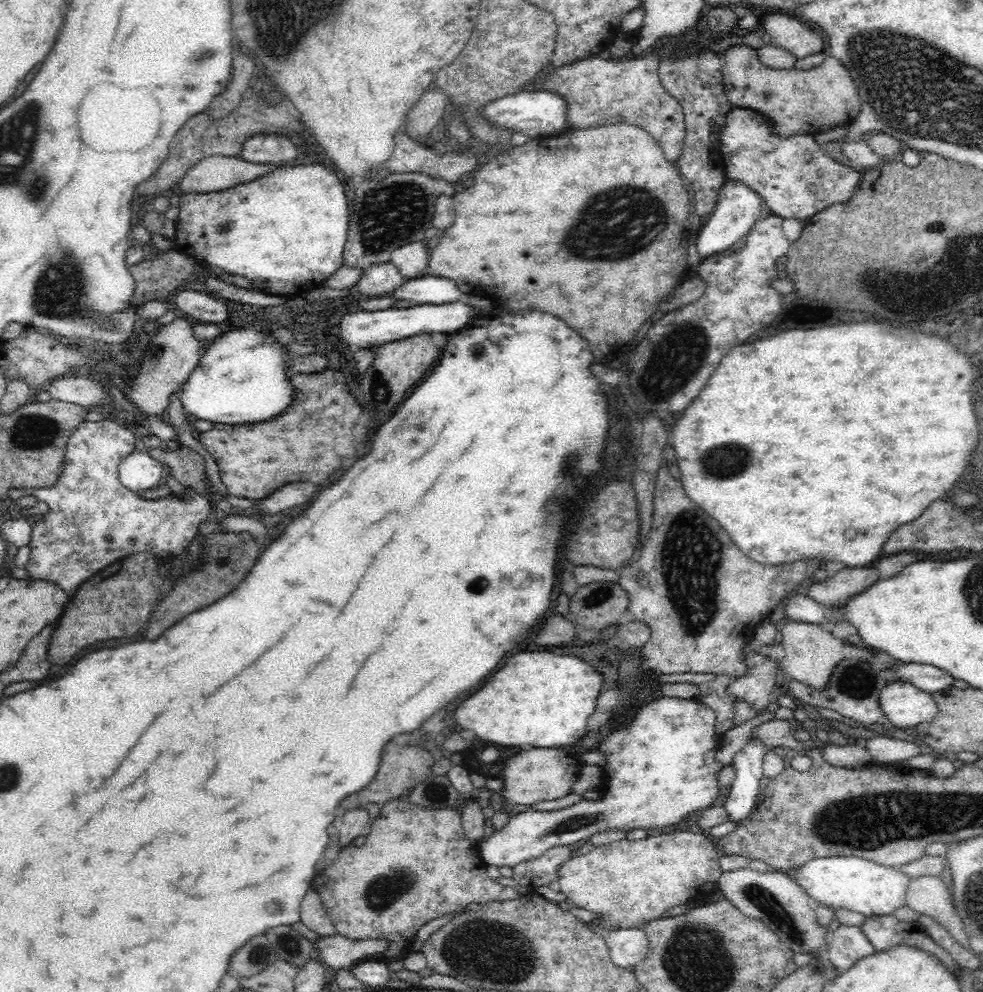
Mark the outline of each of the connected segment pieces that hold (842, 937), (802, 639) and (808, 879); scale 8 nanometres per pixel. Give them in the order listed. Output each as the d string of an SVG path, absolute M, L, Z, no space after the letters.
M843 926L829 935L828 961L842 973L862 958L875 954L875 949L858 926Z
M787 617L779 624L778 637L779 647L783 649L779 666L792 681L802 682L802 685L822 691L828 685L835 665L844 658L843 649L847 642L836 638L823 624L792 621Z
M828 857L810 860L790 873L797 886L817 905L835 911L844 909L864 917L890 915L906 905L905 898L911 878L898 868L880 866L879 863L858 857Z

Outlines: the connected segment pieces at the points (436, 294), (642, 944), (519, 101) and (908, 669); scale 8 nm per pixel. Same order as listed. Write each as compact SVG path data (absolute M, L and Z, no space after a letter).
M426 274L424 277L408 279L402 286L388 292L385 296L398 300L409 300L414 304L443 305L444 303L463 302L472 305L474 309L492 312L496 304L481 296L462 294L462 291L449 278Z
M628 928L628 930L614 929L611 931L598 930L608 944L609 958L617 967L631 970L637 963L647 958L649 948L646 943L645 932Z
M522 92L516 96L506 96L502 100L490 102L483 110L487 122L508 128L511 132L522 132L526 136L557 136L569 132L571 126L567 121L567 102L563 96L555 92Z
M902 663L900 668L894 670L894 674L896 674L897 681L912 682L912 685L924 692L935 693L956 688L953 683L957 678L953 678L950 673L932 665Z

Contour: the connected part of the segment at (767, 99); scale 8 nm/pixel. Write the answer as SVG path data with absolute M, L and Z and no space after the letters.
M732 45L724 52L720 73L728 101L763 115L780 138L799 134L815 138L824 127L850 125L859 115L861 99L857 86L849 70L835 57L828 57L820 66L806 70L797 67L774 70L764 66L758 49L749 45Z

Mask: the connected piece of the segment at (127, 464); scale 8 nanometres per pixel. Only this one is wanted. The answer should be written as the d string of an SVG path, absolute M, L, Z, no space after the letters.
M142 451L125 456L119 465L118 475L121 484L132 492L138 493L160 483L167 467Z

